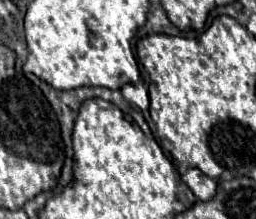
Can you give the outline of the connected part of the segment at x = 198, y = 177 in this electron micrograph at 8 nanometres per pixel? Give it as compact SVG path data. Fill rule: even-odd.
M188 168L186 174L182 176L182 180L186 182L186 186L194 192L194 196L198 200L210 200L216 192L216 180L208 178L198 168Z

